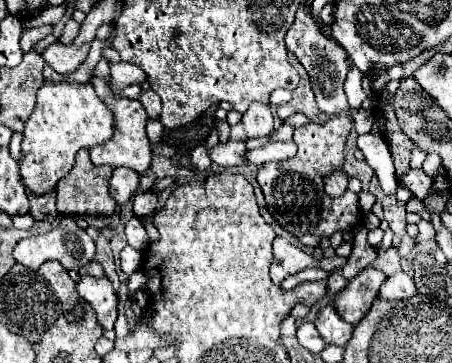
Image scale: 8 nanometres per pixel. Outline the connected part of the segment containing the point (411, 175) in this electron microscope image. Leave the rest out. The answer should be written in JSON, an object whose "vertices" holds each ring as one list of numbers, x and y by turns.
{"vertices":[[408,170,400,182,414,194,414,196,428,196,432,187,432,179,424,170]]}

